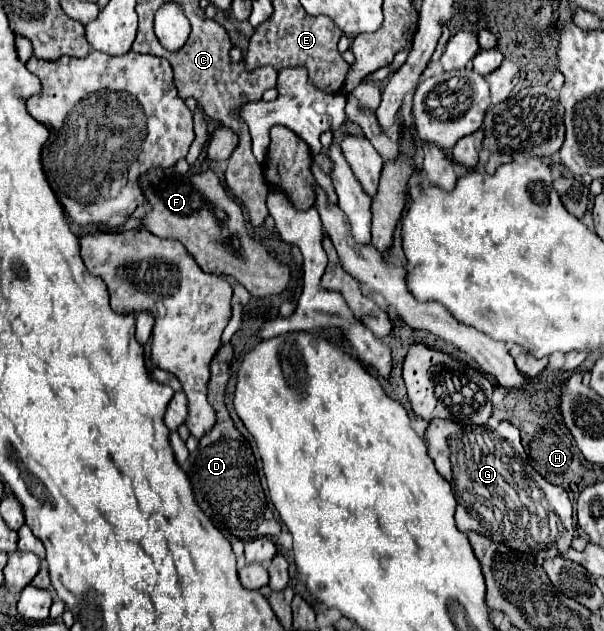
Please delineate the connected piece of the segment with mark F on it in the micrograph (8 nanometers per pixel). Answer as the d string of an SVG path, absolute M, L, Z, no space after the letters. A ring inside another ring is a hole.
M151 168L149 172L145 172L139 178L139 186L147 198L147 204L151 206L151 210L145 214L145 218L141 220L141 226L145 230L149 230L151 234L159 236L159 238L169 238L169 240L177 240L185 246L185 250L195 258L195 262L199 264L199 268L203 272L215 274L215 276L233 276L241 286L245 286L249 290L251 296L255 298L265 298L265 296L273 296L273 294L281 294L285 290L289 290L289 280L291 280L291 268L279 260L275 260L267 248L261 244L259 238L249 236L247 230L247 220L243 216L243 210L239 204L235 204L235 200L225 192L219 176L213 170L207 172L187 172L187 174L177 174L175 168ZM237 234L239 242L241 242L241 250L243 254L237 256L235 252L229 252L229 236Z

